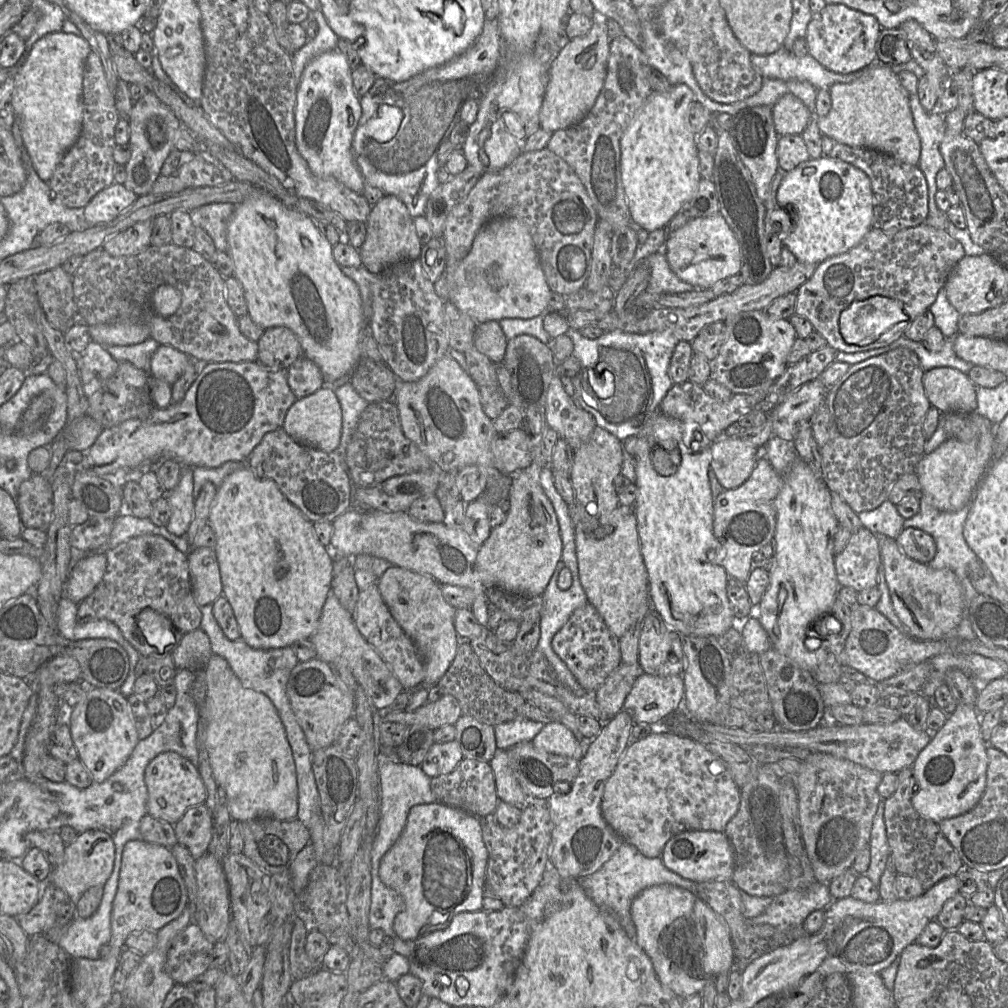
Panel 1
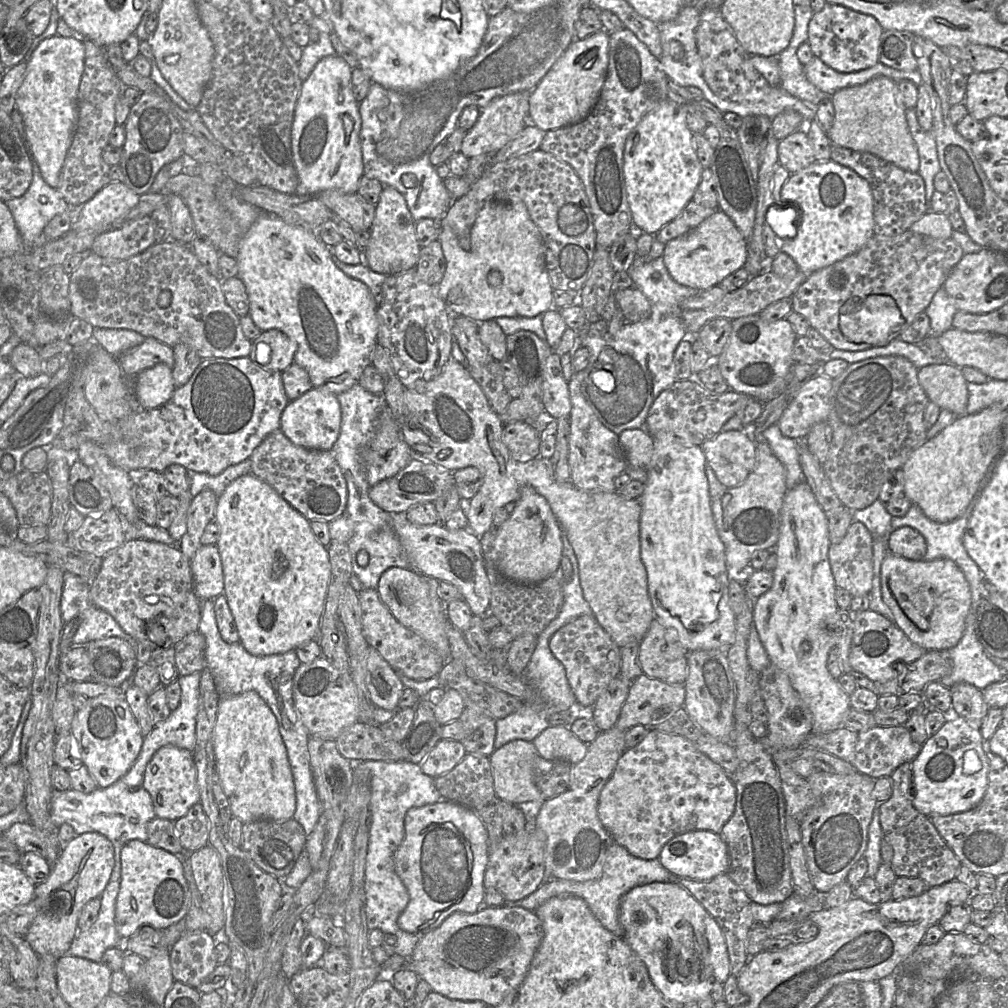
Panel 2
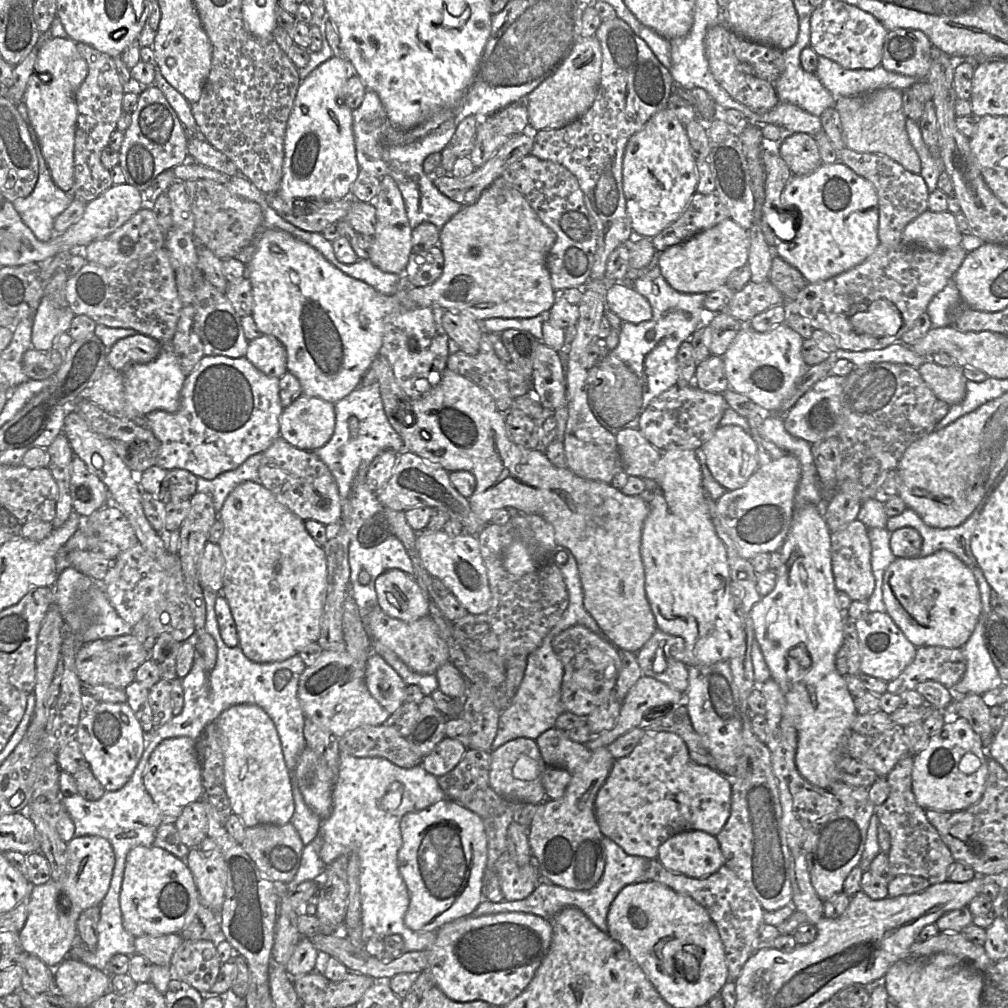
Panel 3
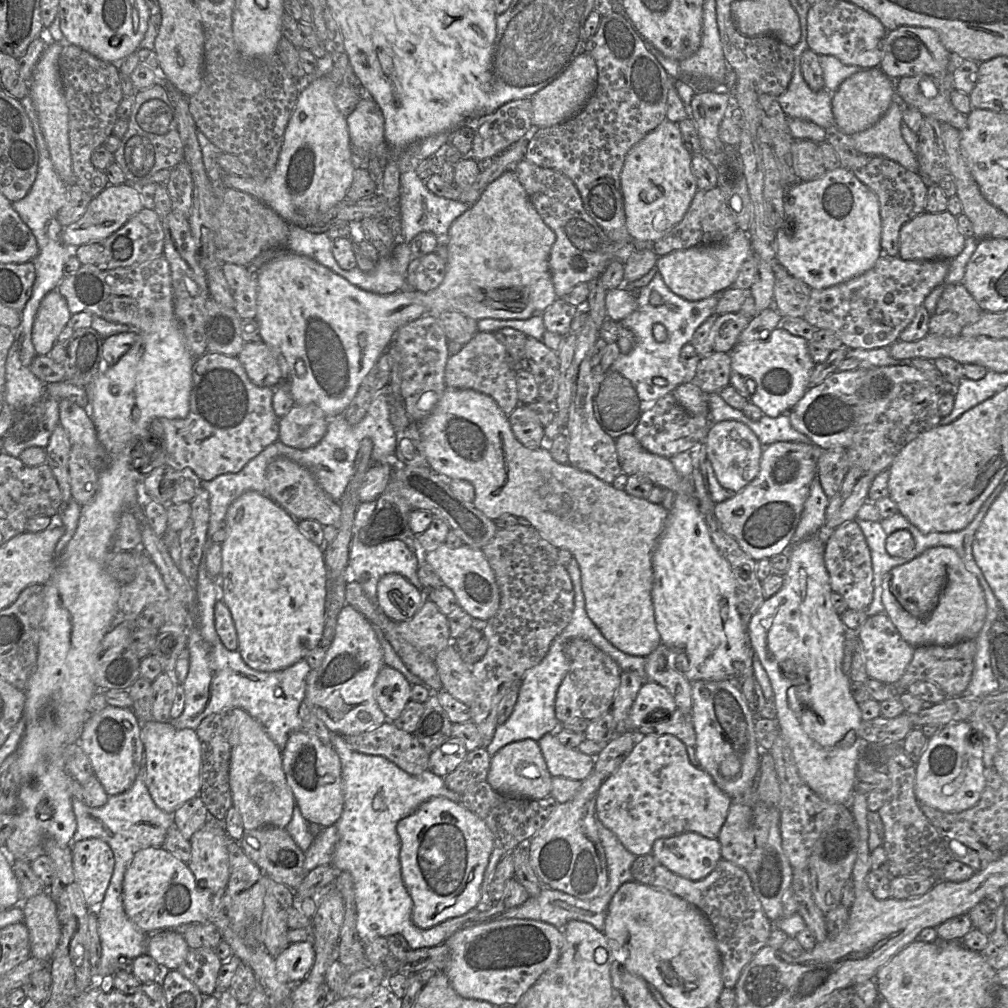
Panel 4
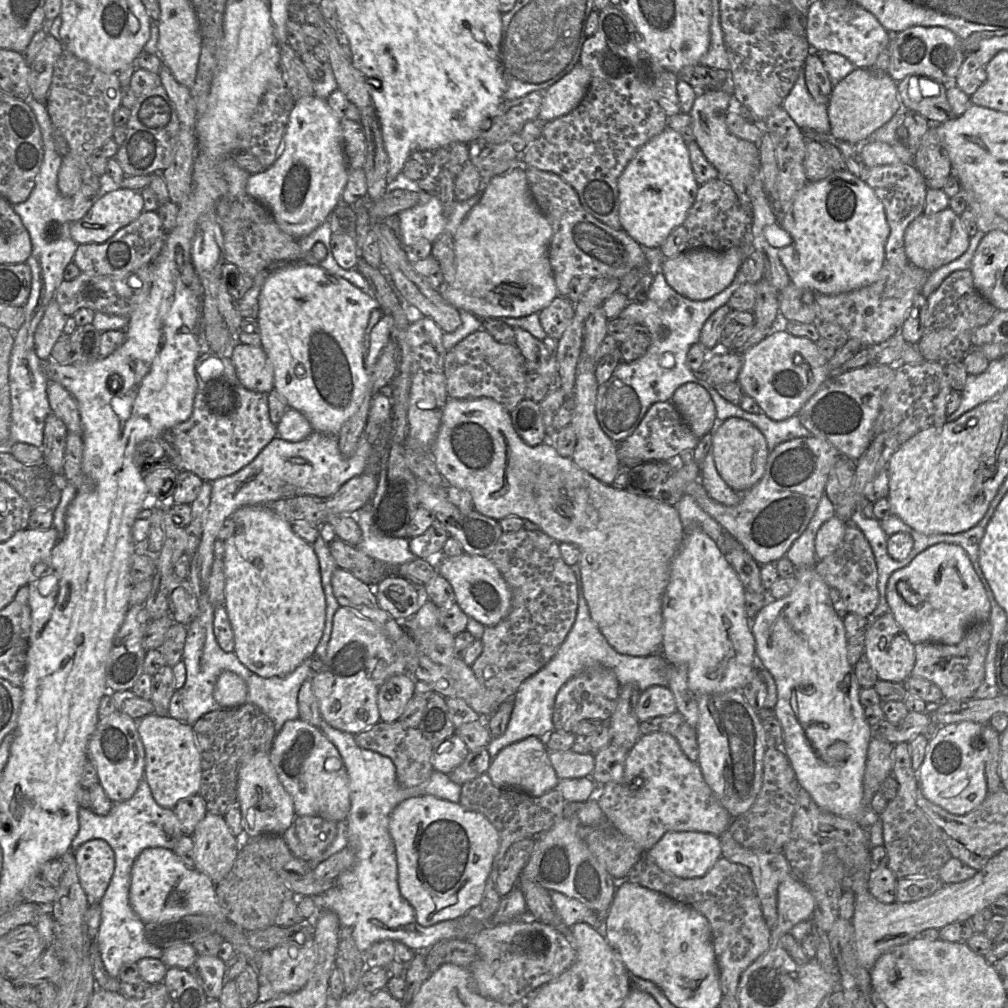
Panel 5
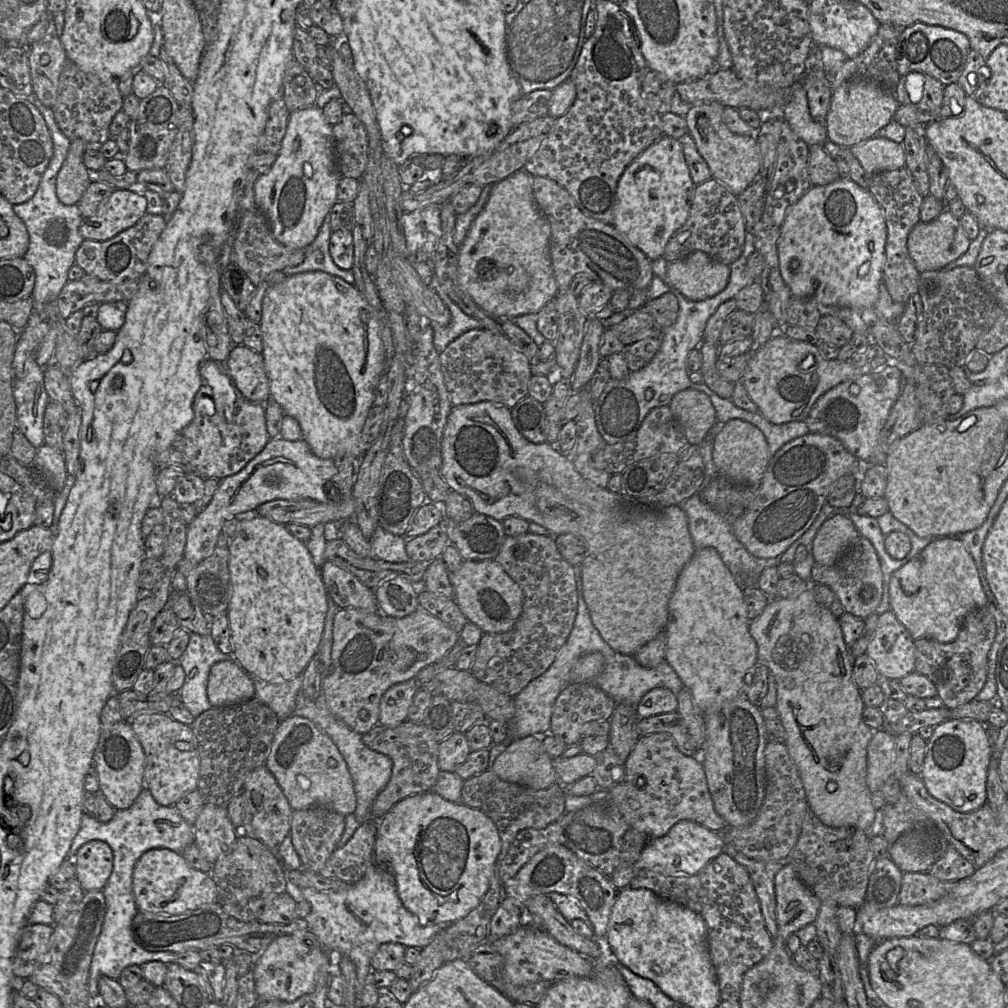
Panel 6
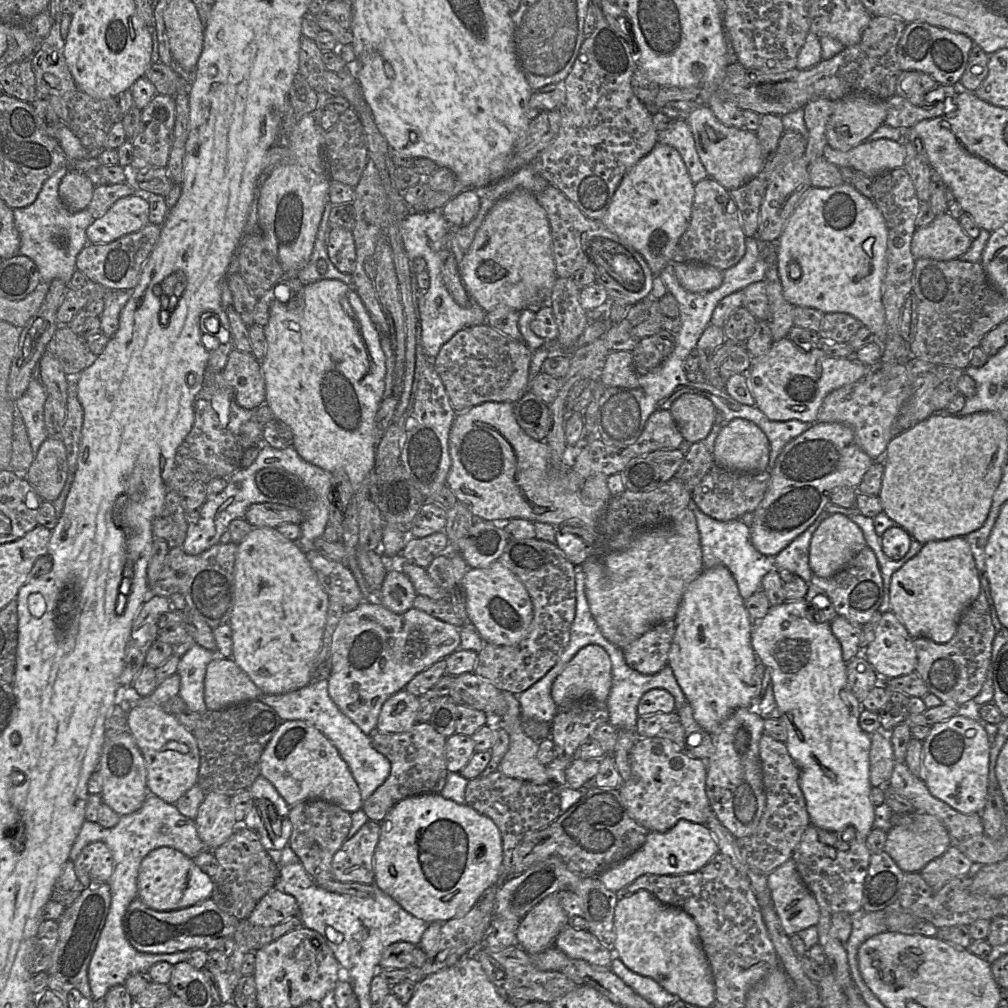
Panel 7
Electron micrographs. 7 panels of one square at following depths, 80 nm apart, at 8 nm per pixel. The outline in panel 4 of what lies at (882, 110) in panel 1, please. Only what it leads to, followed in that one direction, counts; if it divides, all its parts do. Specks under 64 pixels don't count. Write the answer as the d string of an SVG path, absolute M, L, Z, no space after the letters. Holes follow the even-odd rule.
M895 98L884 115L870 128L850 136L859 154L885 157L911 172L919 172L919 163L901 134L901 102Z

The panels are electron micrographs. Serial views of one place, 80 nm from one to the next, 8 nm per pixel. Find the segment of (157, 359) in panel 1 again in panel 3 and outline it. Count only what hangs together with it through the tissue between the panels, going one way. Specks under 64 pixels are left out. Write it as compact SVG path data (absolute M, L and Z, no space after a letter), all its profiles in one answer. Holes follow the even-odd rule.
M137 333L118 340L107 351L107 362L112 368L123 372L134 364L153 361L161 352L162 344L152 337Z

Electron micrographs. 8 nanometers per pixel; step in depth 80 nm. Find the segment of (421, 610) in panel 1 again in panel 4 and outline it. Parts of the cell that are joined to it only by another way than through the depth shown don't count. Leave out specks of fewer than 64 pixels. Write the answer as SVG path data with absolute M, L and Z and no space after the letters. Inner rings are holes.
M397 573L384 575L377 585L379 608L393 621L410 620L427 599L407 578Z

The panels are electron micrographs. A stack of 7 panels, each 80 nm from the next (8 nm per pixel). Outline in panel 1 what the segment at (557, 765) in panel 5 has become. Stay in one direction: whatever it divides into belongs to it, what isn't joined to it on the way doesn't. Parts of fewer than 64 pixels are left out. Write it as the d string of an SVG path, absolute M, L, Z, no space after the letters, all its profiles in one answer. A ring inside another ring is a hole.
M554 721L545 724L531 740L535 748L549 753L581 759L583 747L572 731L564 724Z

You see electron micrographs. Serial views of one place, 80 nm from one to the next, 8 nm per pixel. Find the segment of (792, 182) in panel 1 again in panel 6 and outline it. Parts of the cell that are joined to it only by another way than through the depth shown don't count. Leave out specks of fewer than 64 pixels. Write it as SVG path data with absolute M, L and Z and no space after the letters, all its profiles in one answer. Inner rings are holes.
M850 178L838 180L824 186L811 186L809 190L789 209L784 222L780 228L780 236L777 242L777 251L779 258L779 268L781 276L789 287L791 294L795 298L814 298L816 302L823 307L846 307L854 310L864 310L874 307L876 304L880 285L883 280L883 266L885 263L885 246L887 241L887 226L883 216L883 211L878 202L873 198L869 189L860 187L857 183ZM869 243L873 243L874 250L870 251L868 248ZM793 259L799 262L799 271L792 273L790 270L790 263Z

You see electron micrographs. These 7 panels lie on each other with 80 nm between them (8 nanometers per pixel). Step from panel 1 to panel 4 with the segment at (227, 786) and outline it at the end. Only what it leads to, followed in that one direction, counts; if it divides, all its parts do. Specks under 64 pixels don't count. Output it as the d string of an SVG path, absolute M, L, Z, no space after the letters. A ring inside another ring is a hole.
M233 708L226 714L230 718L229 785L232 806L240 813L244 830L261 826L286 828L292 819L296 802L287 784L281 750L265 727L245 710Z

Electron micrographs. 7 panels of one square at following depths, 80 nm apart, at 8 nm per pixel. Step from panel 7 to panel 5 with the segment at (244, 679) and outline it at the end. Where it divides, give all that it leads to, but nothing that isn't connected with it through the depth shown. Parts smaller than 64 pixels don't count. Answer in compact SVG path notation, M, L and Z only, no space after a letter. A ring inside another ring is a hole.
M223 671L216 682L213 696L221 708L235 708L247 703L246 682L231 671Z

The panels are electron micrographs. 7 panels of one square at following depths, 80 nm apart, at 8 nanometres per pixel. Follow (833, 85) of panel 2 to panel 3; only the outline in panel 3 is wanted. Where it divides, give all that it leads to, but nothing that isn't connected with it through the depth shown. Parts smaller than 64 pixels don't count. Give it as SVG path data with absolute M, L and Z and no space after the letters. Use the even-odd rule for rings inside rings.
M818 56L815 75L834 98L871 94L882 88L902 91L918 81L887 71L881 64L873 69L845 69L824 56Z

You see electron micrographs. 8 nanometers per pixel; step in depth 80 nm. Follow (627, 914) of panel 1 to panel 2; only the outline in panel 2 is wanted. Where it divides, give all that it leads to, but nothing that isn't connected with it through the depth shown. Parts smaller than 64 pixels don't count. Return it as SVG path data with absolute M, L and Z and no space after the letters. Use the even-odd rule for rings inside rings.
M614 843L609 848L608 856L601 874L594 879L577 882L549 877L529 896L514 902L505 902L503 906L518 906L535 911L551 897L573 895L582 898L600 923L617 937L624 939L624 928L619 921L621 898L632 888L652 882L673 882L677 876L669 872L657 859L642 859L628 852L620 844Z

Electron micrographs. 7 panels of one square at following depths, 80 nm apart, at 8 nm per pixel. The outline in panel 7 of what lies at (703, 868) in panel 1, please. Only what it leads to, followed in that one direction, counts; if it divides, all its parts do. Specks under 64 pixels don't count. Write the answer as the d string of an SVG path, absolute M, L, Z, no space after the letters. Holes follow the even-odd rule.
M681 819L666 832L661 833L650 831L644 844L636 852L634 852L622 862L601 872L596 877L608 890L618 893L619 899L620 893L625 889L625 887L644 874L681 875L692 873L705 866L718 852L719 847L716 839L705 824L694 823L685 819Z

